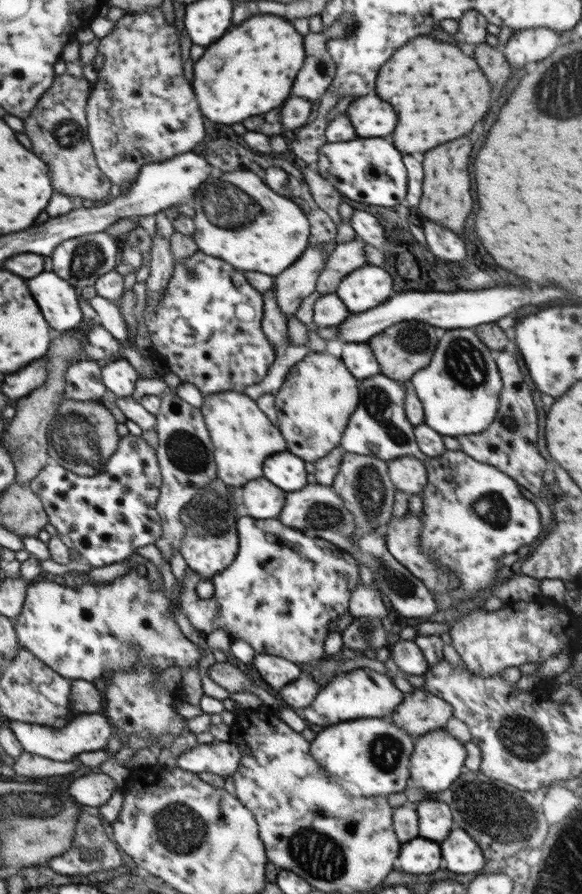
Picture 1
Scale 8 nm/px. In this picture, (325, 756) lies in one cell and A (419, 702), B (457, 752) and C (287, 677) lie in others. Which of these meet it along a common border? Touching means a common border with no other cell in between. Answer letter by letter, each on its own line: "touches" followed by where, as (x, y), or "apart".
A: touches (401, 728)
B: touches (409, 758)
C: apart

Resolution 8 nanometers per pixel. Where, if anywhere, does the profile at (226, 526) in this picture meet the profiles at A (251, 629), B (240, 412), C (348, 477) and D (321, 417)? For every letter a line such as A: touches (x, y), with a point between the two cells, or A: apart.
A: touches (237, 549)
B: touches (226, 483)
C: apart
D: apart

